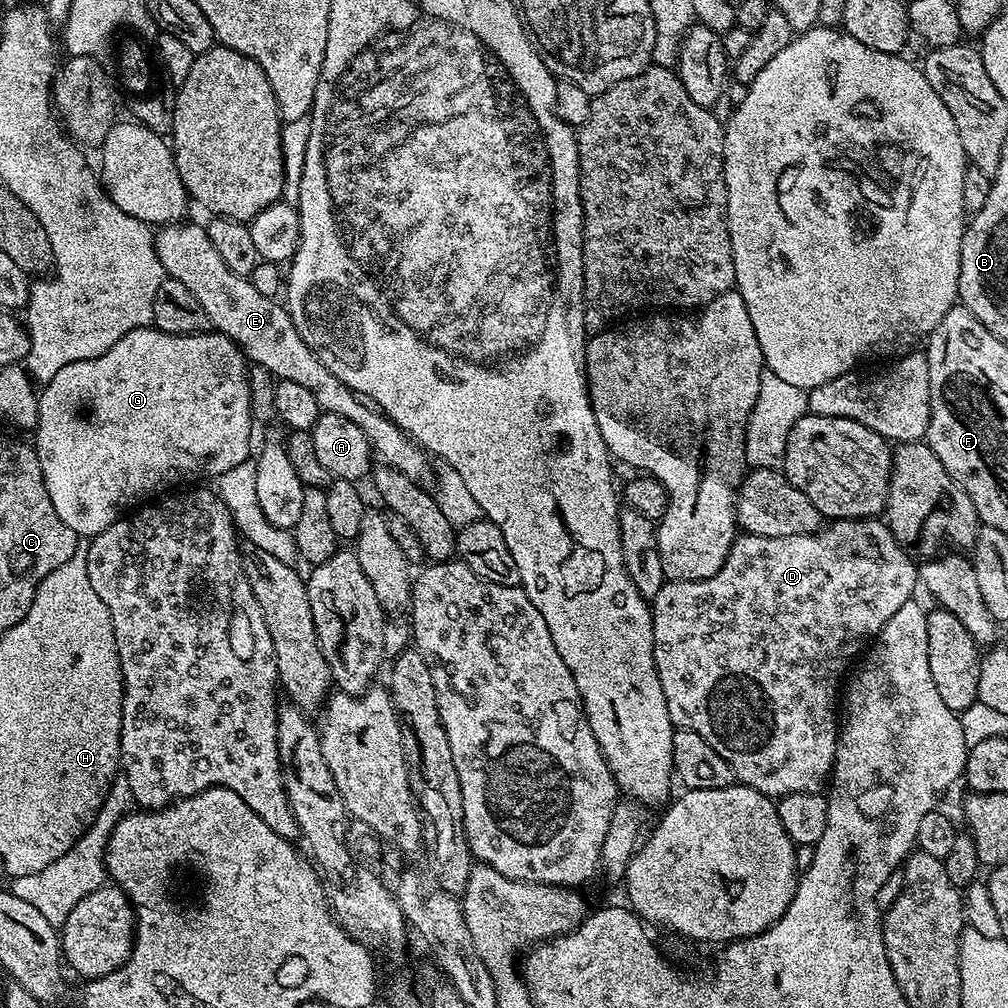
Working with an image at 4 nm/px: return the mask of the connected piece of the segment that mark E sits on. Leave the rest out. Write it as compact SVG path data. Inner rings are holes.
M186 223L165 224L155 233L156 257L171 279L182 282L182 286L187 286L190 294L202 302L202 310L206 310L209 325L223 336L229 336L252 364L270 370L270 374L277 380L298 382L306 386L306 390L314 394L314 402L318 402L321 412L342 414L342 418L350 418L350 422L354 422L354 426L366 434L368 446L380 464L389 464L394 470L402 470L402 474L406 474L406 478L416 484L431 485L434 468L428 465L427 453L388 416L378 410L360 406L355 392L337 376L330 374L330 370L322 366L310 346L302 342L287 307L279 299L258 294L249 277L239 276L234 274L234 270L229 270L226 262L222 262L218 250L214 250L210 243L207 227L200 225L199 228L196 224Z

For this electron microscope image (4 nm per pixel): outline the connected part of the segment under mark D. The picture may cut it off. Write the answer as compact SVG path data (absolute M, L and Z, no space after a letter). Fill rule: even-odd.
M869 518L866 520L834 520L825 523L817 532L811 532L810 534L794 534L793 536L787 536L786 538L766 538L765 536L750 536L747 534L737 535L730 546L726 562L722 566L722 570L718 570L718 574L714 574L710 578L702 578L701 580L668 580L662 586L662 590L658 590L658 594L650 601L650 607L652 609L652 633L654 634L654 662L656 663L656 669L658 670L658 682L662 682L662 694L666 694L666 710L670 710L670 718L672 719L673 725L675 725L676 728L694 730L694 734L702 734L702 738L706 738L706 742L710 742L710 746L714 746L714 750L718 750L718 754L722 754L722 758L726 758L726 762L730 762L730 766L734 770L734 774L739 783L749 784L754 790L763 792L765 796L779 798L781 796L789 796L790 794L802 794L803 792L820 792L821 789L823 789L823 784L825 787L825 785L829 783L833 767L836 763L838 693L842 688L842 680L840 684L840 675L842 675L844 671L846 671L845 673L849 671L848 660L854 659L853 661L855 661L857 657L865 651L869 641L880 633L882 626L886 626L886 622L890 622L890 617L894 615L901 606L906 606L908 600L913 599L915 592L912 591L914 591L915 588L918 588L917 561L896 541L894 534L888 528L887 523L880 518Z

